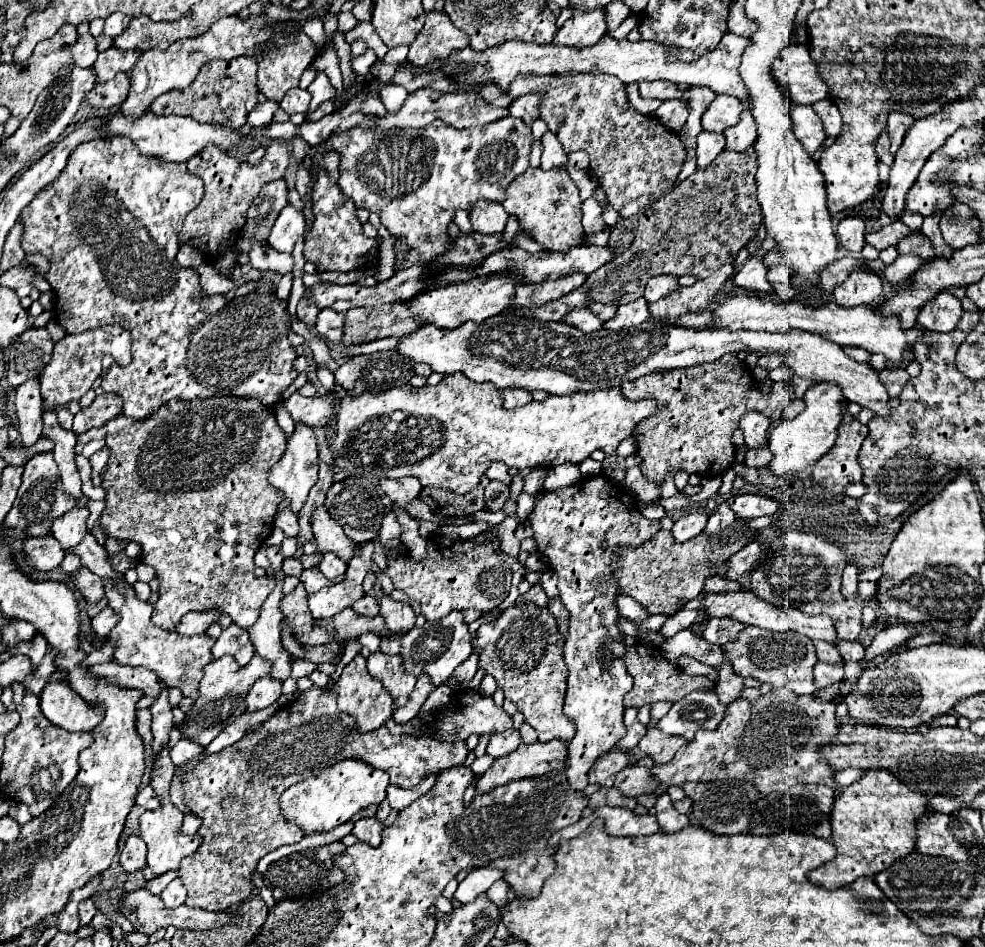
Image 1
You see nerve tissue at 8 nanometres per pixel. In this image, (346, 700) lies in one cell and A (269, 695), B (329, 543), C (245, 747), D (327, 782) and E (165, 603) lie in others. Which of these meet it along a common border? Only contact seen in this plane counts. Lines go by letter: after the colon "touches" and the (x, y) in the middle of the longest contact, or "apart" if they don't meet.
A: apart
B: apart
C: touches (352, 715)
D: apart
E: apart

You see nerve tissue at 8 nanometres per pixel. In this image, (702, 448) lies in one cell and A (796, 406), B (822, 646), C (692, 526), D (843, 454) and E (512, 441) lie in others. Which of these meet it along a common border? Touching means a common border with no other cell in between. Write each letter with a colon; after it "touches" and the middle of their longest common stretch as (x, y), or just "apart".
A: touches (784, 409)
B: apart
C: apart
D: apart
E: touches (637, 400)

